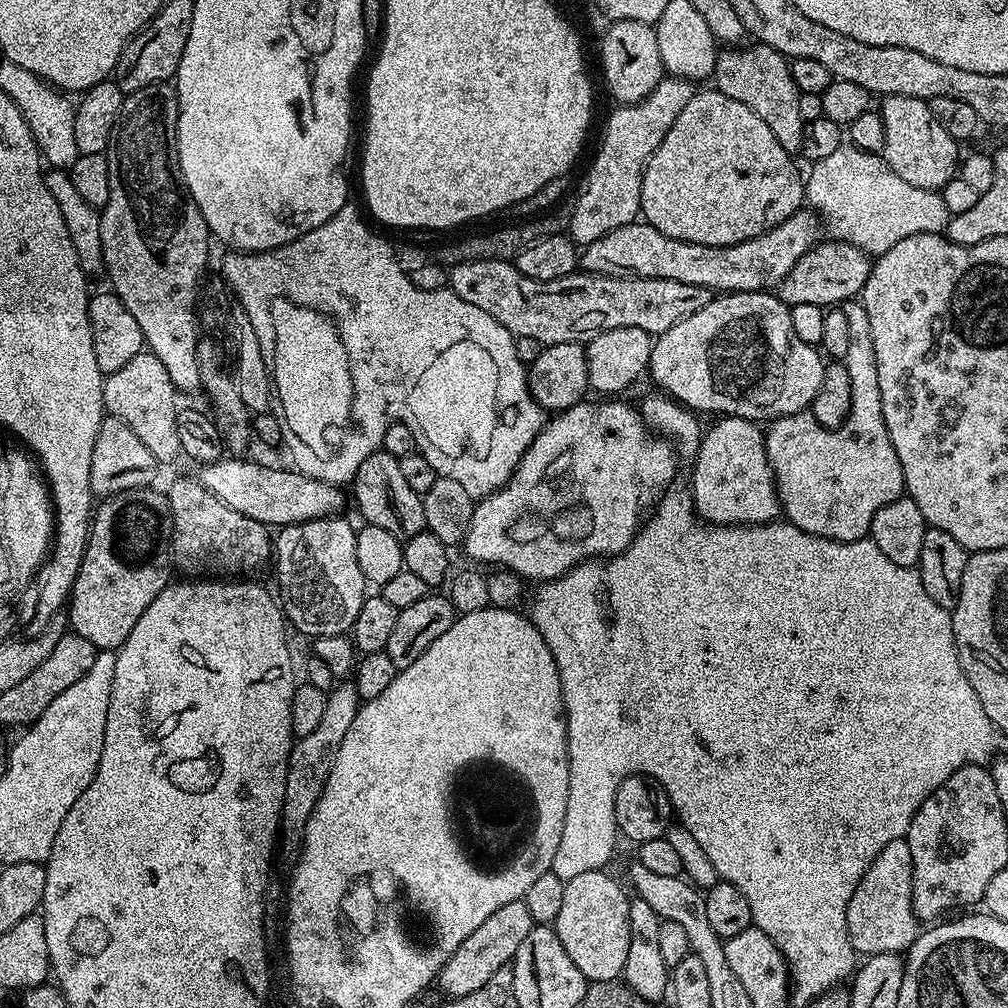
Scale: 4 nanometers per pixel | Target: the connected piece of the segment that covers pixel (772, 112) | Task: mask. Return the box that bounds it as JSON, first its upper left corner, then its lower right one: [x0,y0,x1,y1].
[715,42,805,154]

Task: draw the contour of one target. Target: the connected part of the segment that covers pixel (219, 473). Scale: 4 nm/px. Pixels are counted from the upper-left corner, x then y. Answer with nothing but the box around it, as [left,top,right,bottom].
[198,458,344,526]

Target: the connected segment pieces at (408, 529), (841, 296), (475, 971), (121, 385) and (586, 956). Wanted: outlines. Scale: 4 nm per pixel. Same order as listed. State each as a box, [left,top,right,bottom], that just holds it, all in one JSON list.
[[350,450,426,540],[778,239,872,306],[438,900,533,998],[104,350,181,464],[554,870,630,982]]

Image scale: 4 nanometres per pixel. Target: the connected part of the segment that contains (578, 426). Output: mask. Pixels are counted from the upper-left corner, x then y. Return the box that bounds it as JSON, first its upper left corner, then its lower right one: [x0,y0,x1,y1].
[462,398,678,581]

